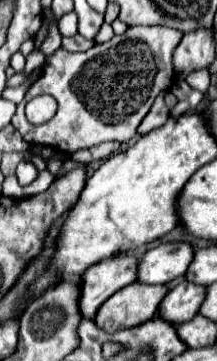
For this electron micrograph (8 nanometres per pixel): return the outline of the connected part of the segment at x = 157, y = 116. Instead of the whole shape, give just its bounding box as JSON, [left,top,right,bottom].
[137,96,167,136]

